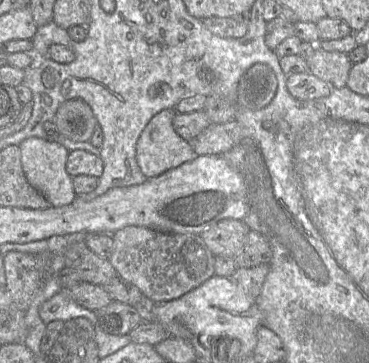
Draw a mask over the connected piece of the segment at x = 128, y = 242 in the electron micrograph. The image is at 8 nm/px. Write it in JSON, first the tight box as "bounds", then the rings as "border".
{"bounds":[108,226,216,304],"border":[[[127,226],[112,237],[113,252],[108,260],[118,276],[138,287],[156,304],[178,299],[215,275],[216,256],[199,234],[172,234],[147,227]]]}

